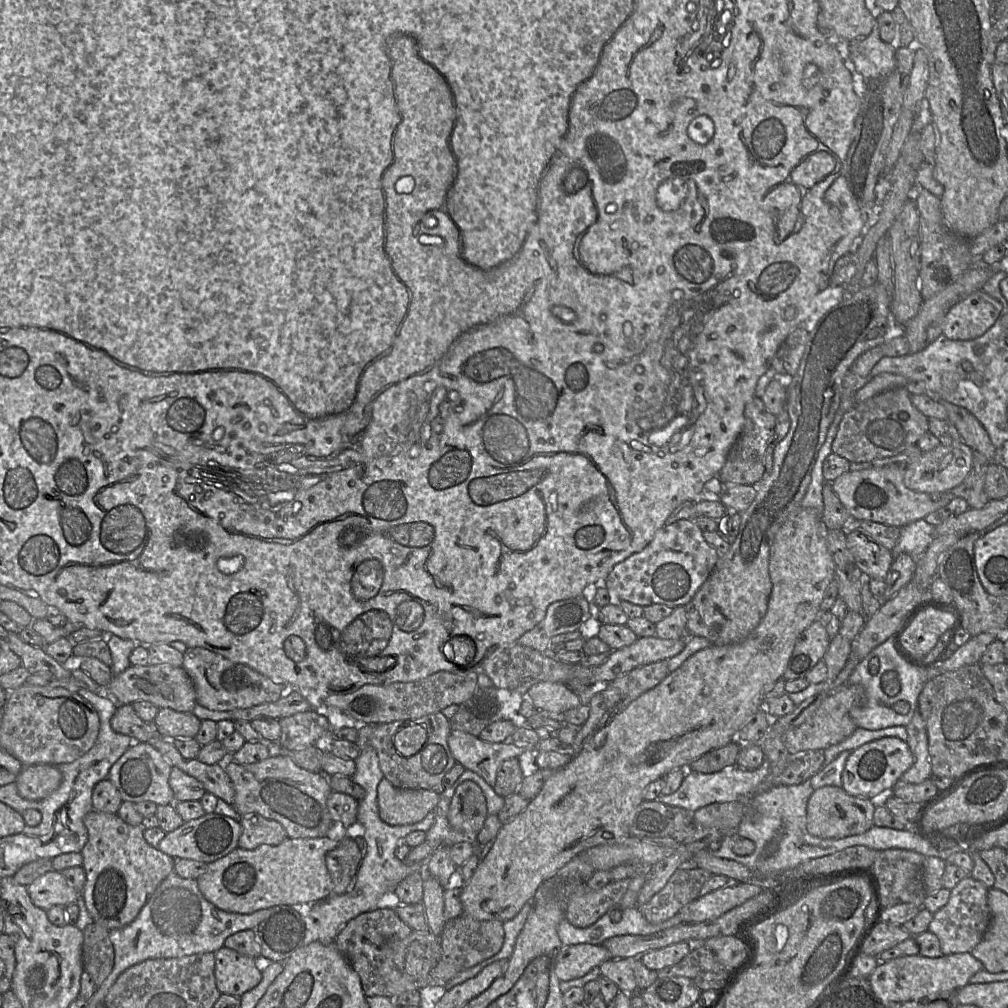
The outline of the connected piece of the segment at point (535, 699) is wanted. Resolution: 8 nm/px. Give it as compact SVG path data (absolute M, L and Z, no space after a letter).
M538 682L527 691L526 695L536 708L555 713L564 713L582 705L578 694L562 683Z

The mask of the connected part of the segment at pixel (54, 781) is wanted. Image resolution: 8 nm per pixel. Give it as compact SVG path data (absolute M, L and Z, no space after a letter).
M35 764L24 766L16 779L18 793L21 797L39 801L58 789L62 774L52 765Z

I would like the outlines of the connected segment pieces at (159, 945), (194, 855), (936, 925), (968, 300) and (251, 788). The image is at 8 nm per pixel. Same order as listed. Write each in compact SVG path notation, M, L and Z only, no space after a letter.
M171 873L159 884L134 921L124 927L109 930L115 951L114 967L108 978L97 988L94 1000L97 1005L104 1005L105 996L119 975L144 960L215 953L224 947L224 942L230 935L252 930L273 914L273 908L250 914L221 910L205 899L195 879L182 878L177 873Z
M208 813L195 820L184 822L176 830L166 833L157 849L174 859L192 859L208 864L237 848L240 835L239 821L224 815Z
M968 876L950 891L947 904L933 914L928 931L938 938L943 955L970 953L982 940L990 923L988 890L981 882Z
M983 290L975 291L953 305L946 314L943 335L951 340L972 340L997 321L1002 304Z
M272 754L253 764L237 764L231 759L223 763L234 790L233 807L240 816L261 815L280 823L288 838L318 838L333 833L335 826L327 800L332 790L328 777L298 767L287 755Z

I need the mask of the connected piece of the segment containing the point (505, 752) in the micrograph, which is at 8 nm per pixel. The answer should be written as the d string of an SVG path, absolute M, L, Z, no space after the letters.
M461 731L451 732L448 746L457 763L480 775L491 786L494 786L498 769L505 760L533 753L533 748L528 746L510 741L491 743Z

